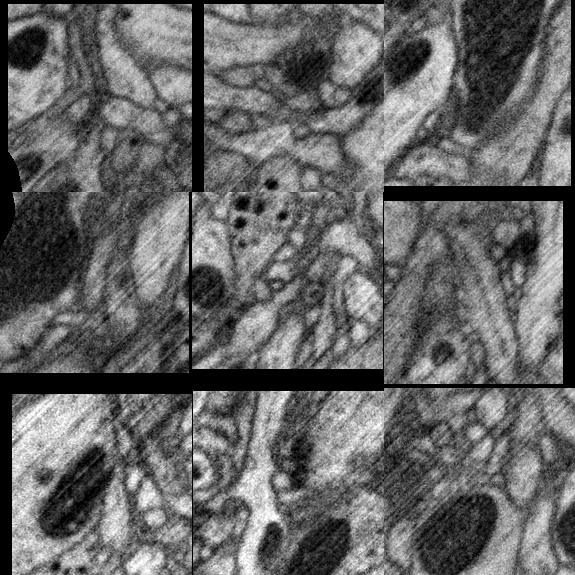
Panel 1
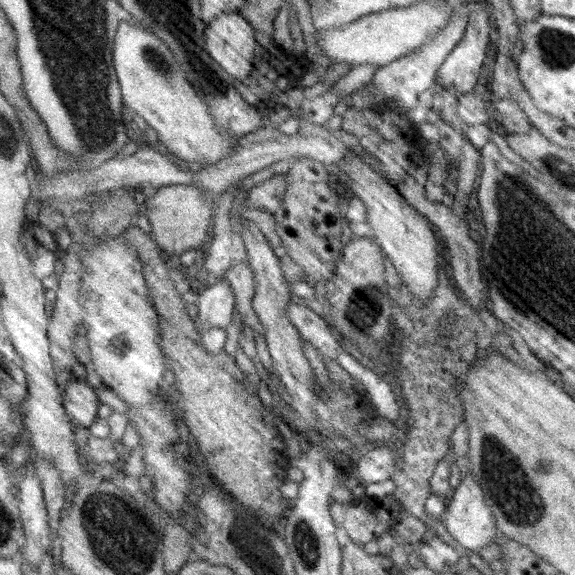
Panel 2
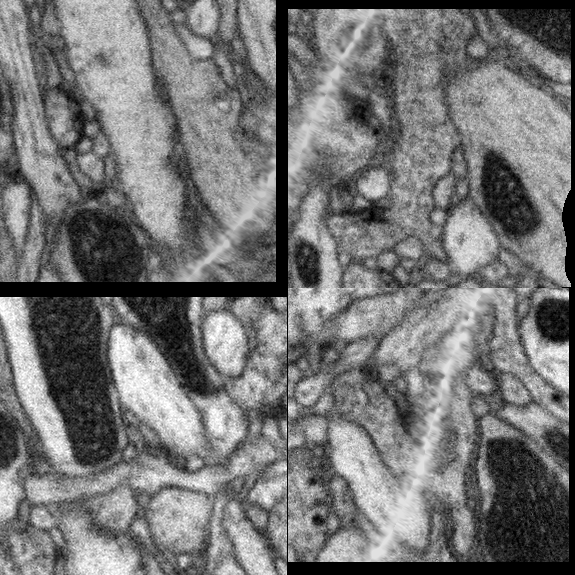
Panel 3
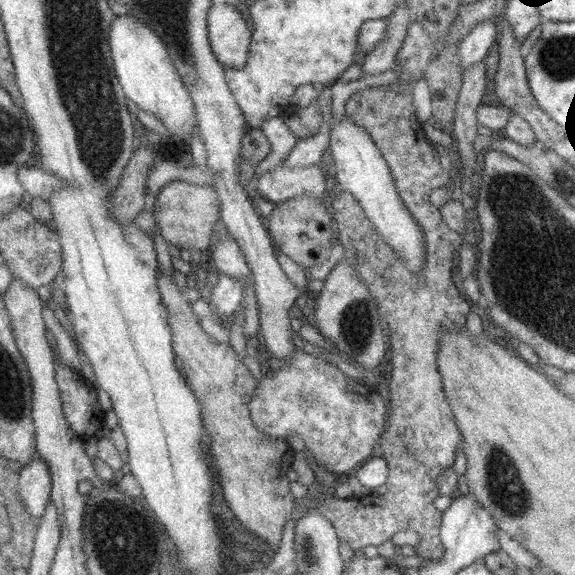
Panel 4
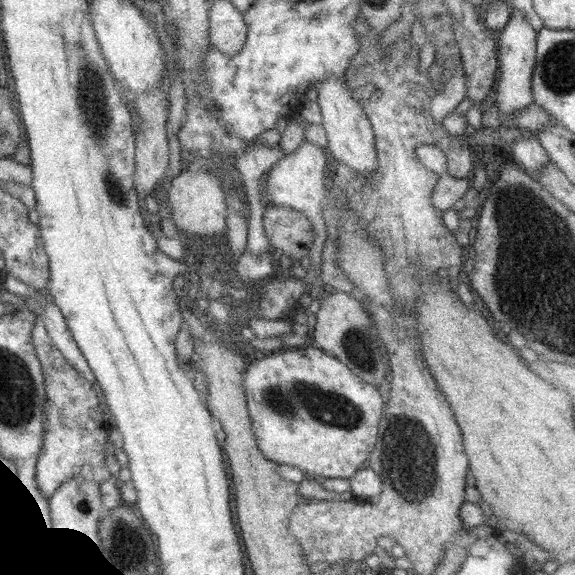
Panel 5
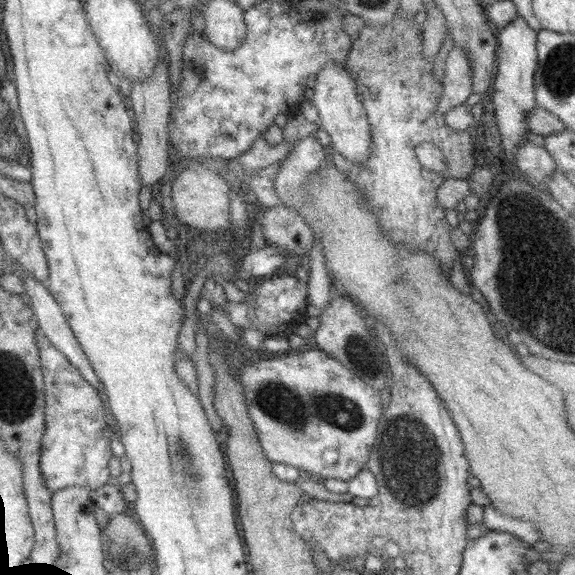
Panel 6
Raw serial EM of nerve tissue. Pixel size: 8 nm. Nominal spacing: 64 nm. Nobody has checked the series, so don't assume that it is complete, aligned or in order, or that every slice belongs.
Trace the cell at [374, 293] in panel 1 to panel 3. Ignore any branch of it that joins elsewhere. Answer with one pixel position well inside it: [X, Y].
[203, 18]

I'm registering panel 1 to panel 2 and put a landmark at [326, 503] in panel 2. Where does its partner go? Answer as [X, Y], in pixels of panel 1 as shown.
[249, 510]

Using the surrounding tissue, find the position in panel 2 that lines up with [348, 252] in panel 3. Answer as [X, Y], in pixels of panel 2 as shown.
[348, 538]

